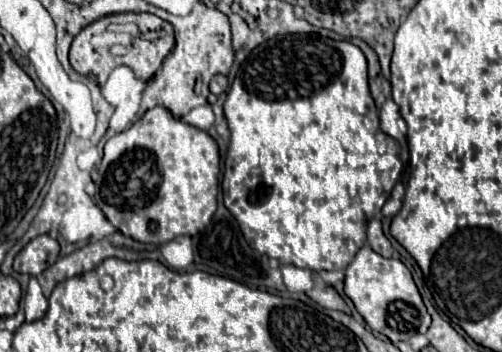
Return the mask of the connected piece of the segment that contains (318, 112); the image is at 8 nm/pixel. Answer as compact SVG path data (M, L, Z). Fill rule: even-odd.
M287 34L275 36L269 42L257 46L241 64L231 90L225 100L225 118L231 132L229 152L225 158L223 172L223 202L227 210L235 216L245 240L261 254L275 258L279 264L295 264L299 268L309 270L345 270L359 248L365 244L365 232L369 220L381 210L385 200L389 198L404 164L399 157L399 144L391 136L385 136L379 128L379 116L375 102L367 84L367 60L363 52L351 42L339 42L331 38L323 38L319 34Z

